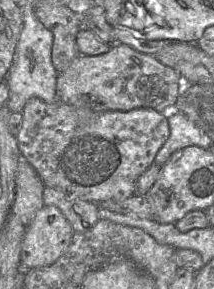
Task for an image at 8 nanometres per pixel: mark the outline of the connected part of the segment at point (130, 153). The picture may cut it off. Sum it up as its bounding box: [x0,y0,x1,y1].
[16,97,169,204]

